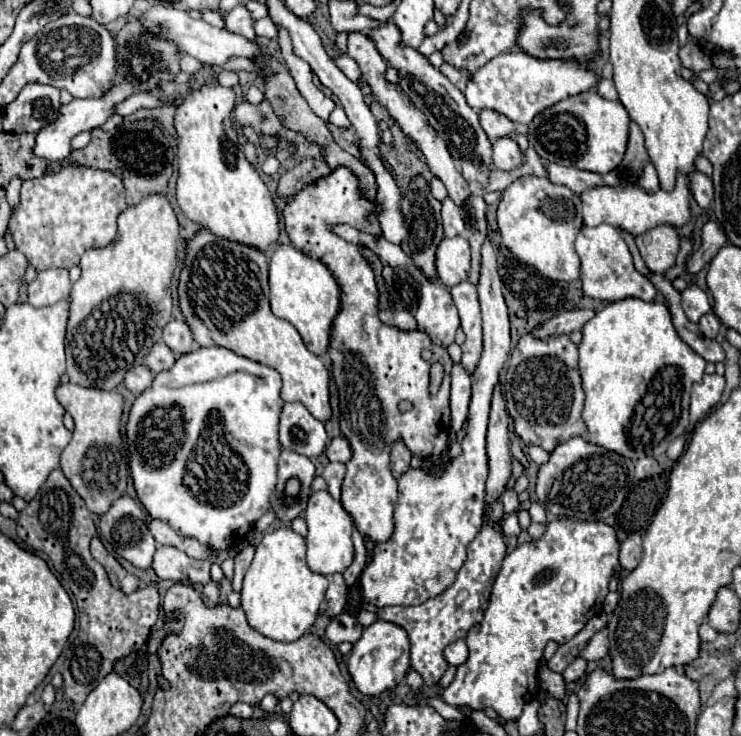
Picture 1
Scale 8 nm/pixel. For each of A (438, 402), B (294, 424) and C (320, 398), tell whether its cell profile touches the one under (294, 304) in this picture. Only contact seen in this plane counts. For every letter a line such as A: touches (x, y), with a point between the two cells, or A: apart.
A: touches (336, 284)
B: apart
C: touches (283, 318)

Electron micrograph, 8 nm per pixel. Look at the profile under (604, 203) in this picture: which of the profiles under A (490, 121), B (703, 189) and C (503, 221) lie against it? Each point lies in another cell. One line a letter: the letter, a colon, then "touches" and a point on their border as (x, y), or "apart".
A: apart
B: touches (689, 186)
C: touches (580, 210)

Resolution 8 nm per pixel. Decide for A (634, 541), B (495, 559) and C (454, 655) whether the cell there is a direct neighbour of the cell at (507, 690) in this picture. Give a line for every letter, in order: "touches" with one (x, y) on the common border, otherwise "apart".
A: touches (618, 554)
B: touches (487, 602)
C: touches (467, 654)

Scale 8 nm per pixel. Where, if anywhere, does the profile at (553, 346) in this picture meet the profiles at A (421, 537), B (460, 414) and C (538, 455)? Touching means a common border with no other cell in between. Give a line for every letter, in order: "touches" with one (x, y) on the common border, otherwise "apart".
A: touches (505, 365)
B: apart
C: touches (537, 445)

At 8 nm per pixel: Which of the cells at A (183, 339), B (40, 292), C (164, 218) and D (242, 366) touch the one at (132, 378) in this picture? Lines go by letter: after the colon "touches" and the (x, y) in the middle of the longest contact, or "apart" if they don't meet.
A: apart
B: apart
C: touches (130, 368)
D: touches (149, 386)

